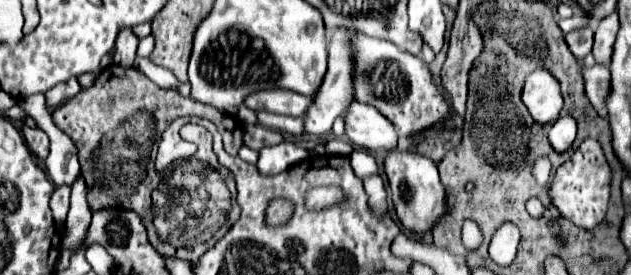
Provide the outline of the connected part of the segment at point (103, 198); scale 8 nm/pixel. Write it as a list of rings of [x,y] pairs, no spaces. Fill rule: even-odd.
[[[109,64],[97,76],[95,84],[79,92],[75,100],[69,100],[67,104],[55,108],[57,128],[61,128],[79,150],[81,174],[87,180],[87,200],[91,208],[99,210],[107,206],[121,206],[135,210],[143,218],[149,240],[157,250],[167,248],[167,244],[157,234],[151,212],[151,192],[159,184],[159,176],[153,166],[153,148],[157,148],[163,130],[179,116],[203,116],[213,120],[223,134],[223,146],[231,156],[237,156],[237,150],[243,146],[243,140],[235,138],[237,122],[225,120],[227,116],[213,106],[183,98],[179,92],[167,92],[139,70],[121,68],[117,64]]]

